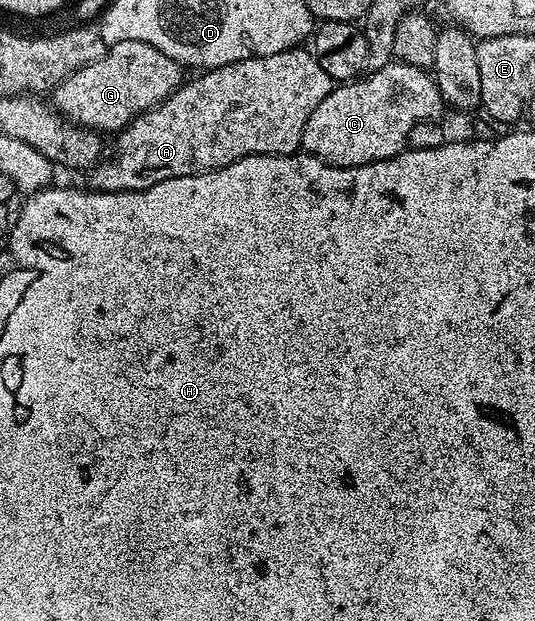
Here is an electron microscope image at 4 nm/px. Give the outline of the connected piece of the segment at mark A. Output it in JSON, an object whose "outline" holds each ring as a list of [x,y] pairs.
{"outline":[[[305,47],[288,49],[279,55],[243,59],[239,63],[231,63],[218,69],[202,72],[197,75],[194,81],[186,80],[182,83],[162,105],[156,105],[154,109],[148,109],[146,113],[141,113],[126,129],[116,134],[117,146],[113,149],[113,157],[106,156],[91,170],[91,176],[93,176],[92,188],[103,193],[127,193],[139,189],[150,189],[155,183],[166,181],[172,177],[194,177],[197,173],[209,173],[213,169],[226,169],[231,163],[235,163],[244,157],[258,157],[259,155],[287,157],[296,154],[301,149],[303,127],[307,124],[307,119],[311,119],[311,111],[315,111],[315,107],[319,107],[319,103],[323,103],[323,99],[327,99],[327,95],[334,88],[335,83],[327,75],[327,71],[323,71],[323,67],[319,67],[316,57]]]}

